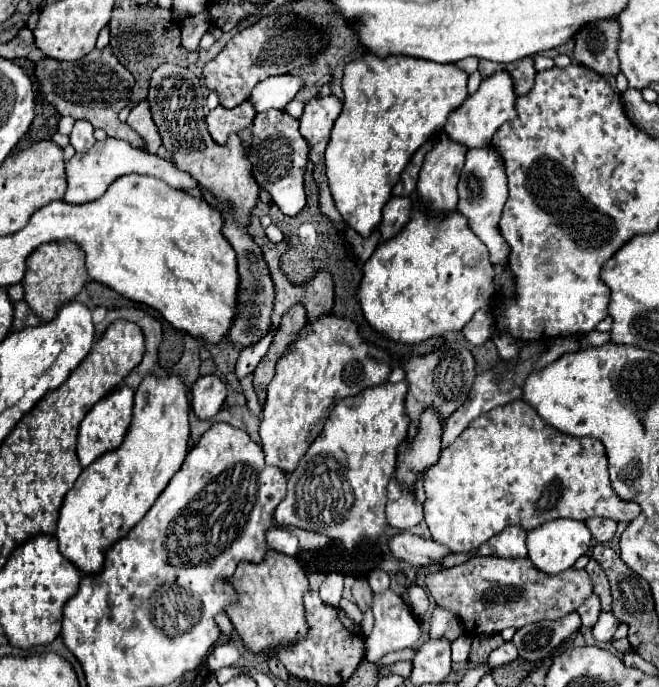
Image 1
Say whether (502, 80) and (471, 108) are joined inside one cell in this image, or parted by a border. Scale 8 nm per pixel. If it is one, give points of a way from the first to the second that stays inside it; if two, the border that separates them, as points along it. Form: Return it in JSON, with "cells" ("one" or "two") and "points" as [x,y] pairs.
{"cells":"one","points":[[485,92]]}

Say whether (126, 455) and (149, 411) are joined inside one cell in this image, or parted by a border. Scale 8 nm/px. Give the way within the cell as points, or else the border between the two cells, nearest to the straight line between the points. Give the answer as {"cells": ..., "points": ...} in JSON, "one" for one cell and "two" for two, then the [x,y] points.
{"cells":"one","points":[[130,456],[135,431]]}

